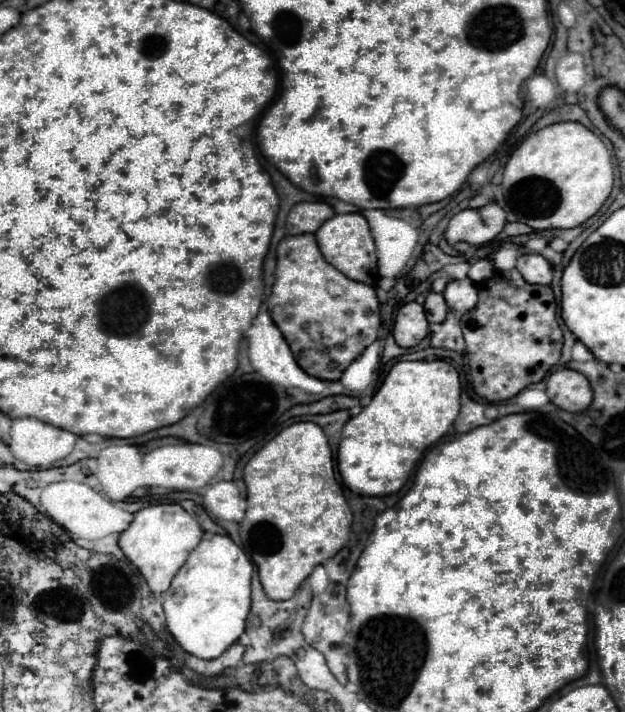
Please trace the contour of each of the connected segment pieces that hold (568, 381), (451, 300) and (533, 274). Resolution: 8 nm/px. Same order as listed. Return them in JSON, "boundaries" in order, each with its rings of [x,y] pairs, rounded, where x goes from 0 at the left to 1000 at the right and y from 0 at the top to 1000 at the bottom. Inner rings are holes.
{"boundaries":[[[[894,518],[875,529],[875,555],[891,572],[926,580],[936,577],[949,560],[942,535],[936,527],[917,518]]],[[[754,392],[718,395],[709,409],[718,431],[728,437],[738,437],[738,440],[754,437],[763,428],[763,412],[766,412],[766,406]]],[[[834,358],[827,364],[827,381],[834,381],[837,392],[853,400],[878,400],[885,392],[882,369],[866,358]]]]}

